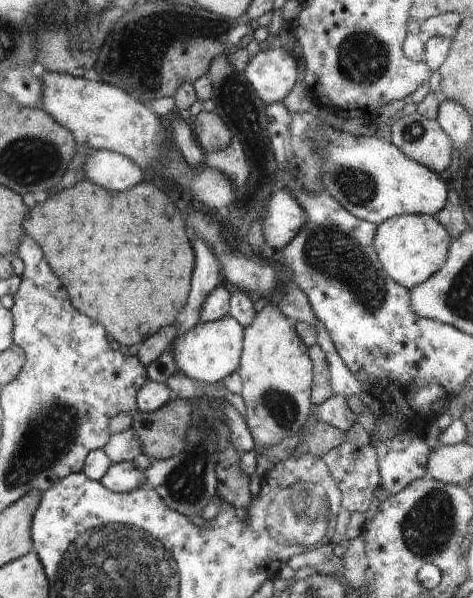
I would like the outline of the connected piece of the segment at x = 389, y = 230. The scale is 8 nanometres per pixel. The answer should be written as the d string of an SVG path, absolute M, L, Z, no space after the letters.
M402 214L377 225L373 246L384 271L406 289L422 285L444 264L452 239L435 216Z

